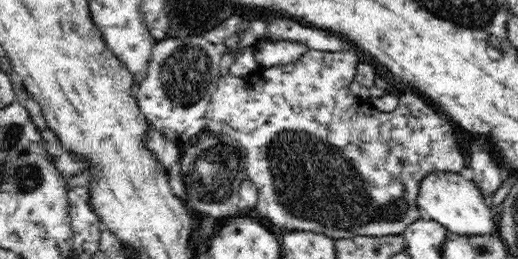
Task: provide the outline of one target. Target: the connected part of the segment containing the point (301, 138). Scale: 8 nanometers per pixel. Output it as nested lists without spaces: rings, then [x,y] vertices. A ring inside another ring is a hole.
[[[308,49],[297,62],[287,63],[284,66],[259,67],[248,77],[218,85],[217,91],[213,93],[212,100],[209,102],[204,115],[205,130],[226,135],[230,137],[231,142],[245,147],[246,159],[244,164],[247,177],[255,184],[255,187],[258,187],[258,202],[255,211],[257,215],[267,217],[267,221],[264,221],[267,225],[275,223],[277,227],[285,227],[289,231],[312,231],[334,240],[349,239],[355,236],[401,235],[407,229],[407,226],[420,219],[416,197],[423,179],[430,173],[435,172],[459,173],[464,171],[463,169],[466,167],[463,157],[464,151],[455,138],[453,125],[446,119],[439,117],[439,110],[430,103],[425,104],[418,94],[405,93],[398,89],[399,103],[389,113],[376,110],[368,100],[353,95],[349,90],[349,84],[353,83],[358,63],[355,50],[326,52]]]

